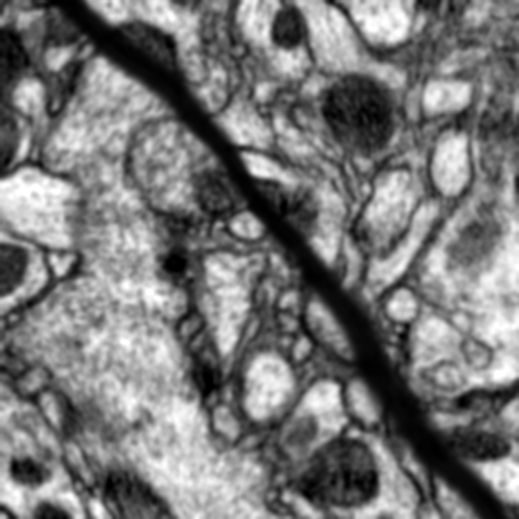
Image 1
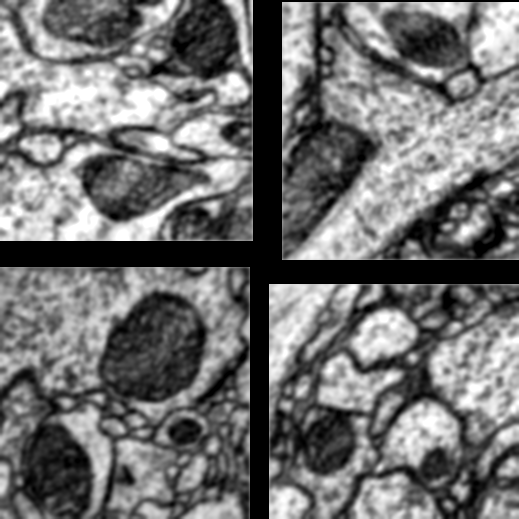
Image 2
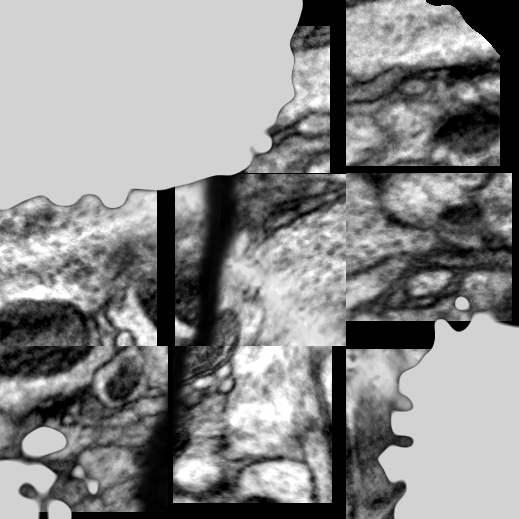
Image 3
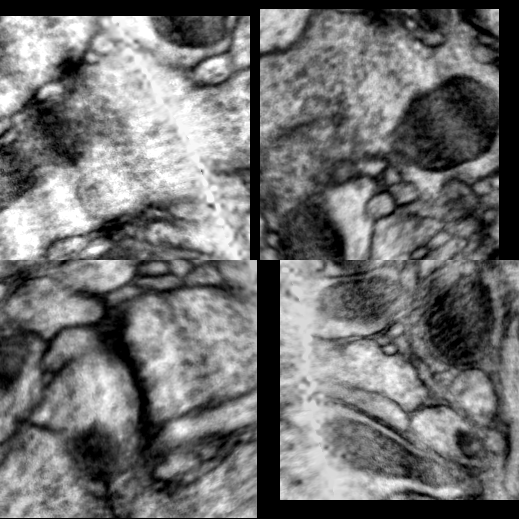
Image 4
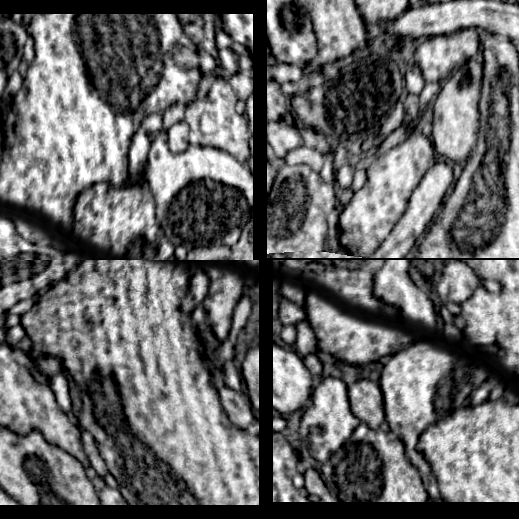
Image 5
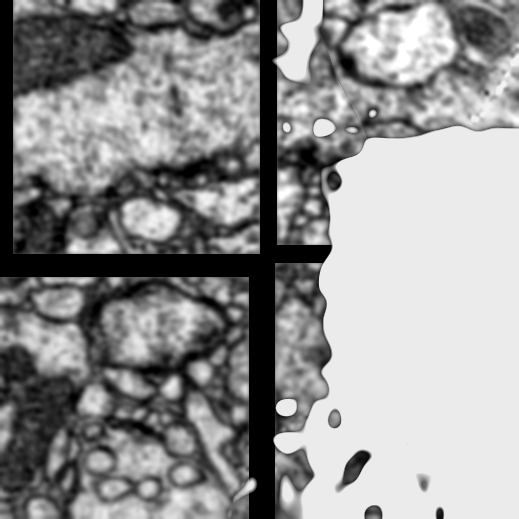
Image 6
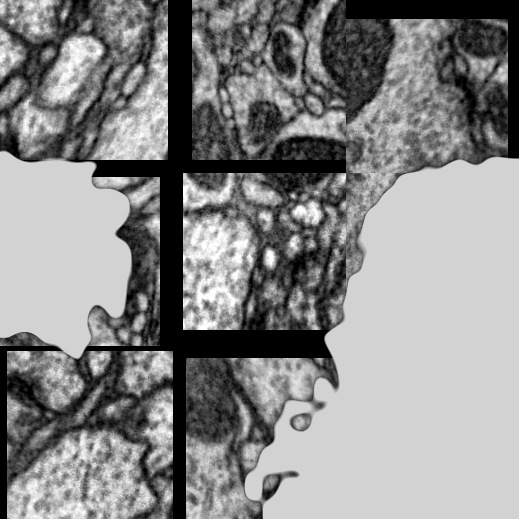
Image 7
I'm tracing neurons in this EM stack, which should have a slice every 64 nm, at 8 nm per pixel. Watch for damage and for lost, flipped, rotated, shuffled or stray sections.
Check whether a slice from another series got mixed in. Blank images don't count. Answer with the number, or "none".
none

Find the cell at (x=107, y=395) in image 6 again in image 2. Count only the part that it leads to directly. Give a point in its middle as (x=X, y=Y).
(x=514, y=467)

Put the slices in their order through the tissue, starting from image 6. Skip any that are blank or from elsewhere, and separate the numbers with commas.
6, 1, 5, 4, 2, 3, 7

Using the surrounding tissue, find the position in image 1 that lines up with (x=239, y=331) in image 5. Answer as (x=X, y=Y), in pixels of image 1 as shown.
(x=247, y=343)

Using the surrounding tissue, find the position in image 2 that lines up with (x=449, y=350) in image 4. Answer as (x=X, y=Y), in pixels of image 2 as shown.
(x=201, y=64)

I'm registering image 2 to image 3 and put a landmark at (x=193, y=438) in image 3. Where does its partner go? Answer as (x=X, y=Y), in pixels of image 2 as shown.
(x=197, y=77)

